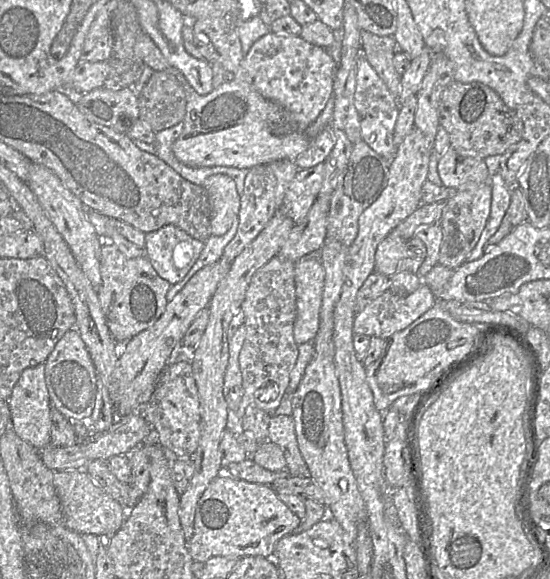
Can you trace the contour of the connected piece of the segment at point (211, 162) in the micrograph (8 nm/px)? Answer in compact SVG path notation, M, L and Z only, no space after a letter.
M145 32L137 38L134 53L145 66L154 71L173 74L184 88L186 113L182 121L183 130L172 145L174 156L181 163L190 167L227 166L249 170L277 160L294 162L310 146L312 138L308 138L304 132L293 130L284 135L274 134L272 126L282 117L282 109L246 83L233 78L206 95L198 95L184 76L168 64Z

